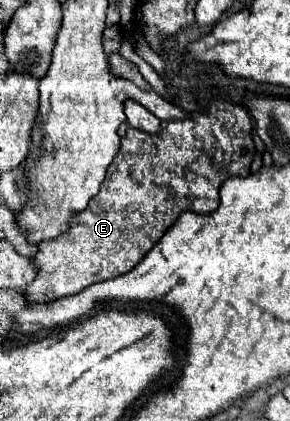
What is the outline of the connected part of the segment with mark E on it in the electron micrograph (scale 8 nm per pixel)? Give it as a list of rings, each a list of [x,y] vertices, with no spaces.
[[[202,72],[196,90],[198,90],[198,102],[204,110],[196,110],[188,114],[188,118],[184,120],[162,122],[162,128],[156,134],[128,128],[120,152],[116,154],[114,162],[108,166],[100,192],[96,194],[96,198],[92,198],[88,210],[74,214],[70,220],[70,228],[64,234],[36,244],[38,252],[30,258],[36,268],[36,278],[22,292],[28,304],[52,302],[60,296],[76,294],[94,282],[130,272],[148,254],[148,250],[162,238],[162,234],[178,220],[176,218],[178,214],[188,210],[196,214],[212,214],[220,206],[218,188],[222,186],[222,182],[226,182],[232,176],[244,178],[250,174],[250,164],[256,154],[252,140],[252,130],[254,130],[252,116],[248,114],[246,108],[238,104],[232,104],[218,96],[208,98],[206,94],[210,92],[210,88],[214,86],[208,74]]]

